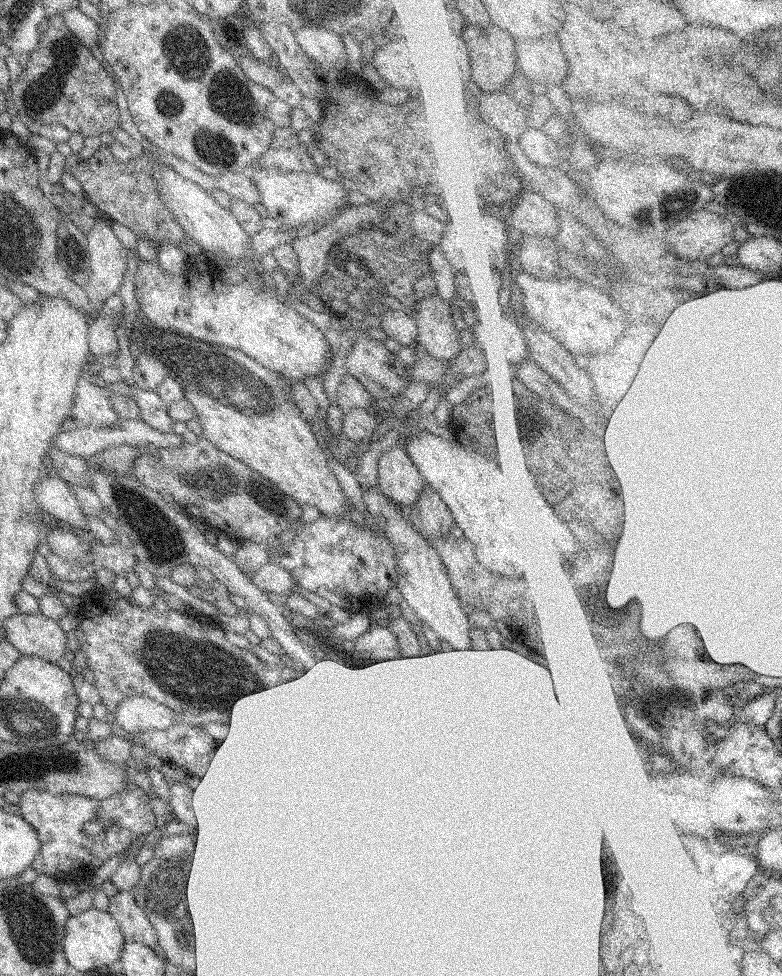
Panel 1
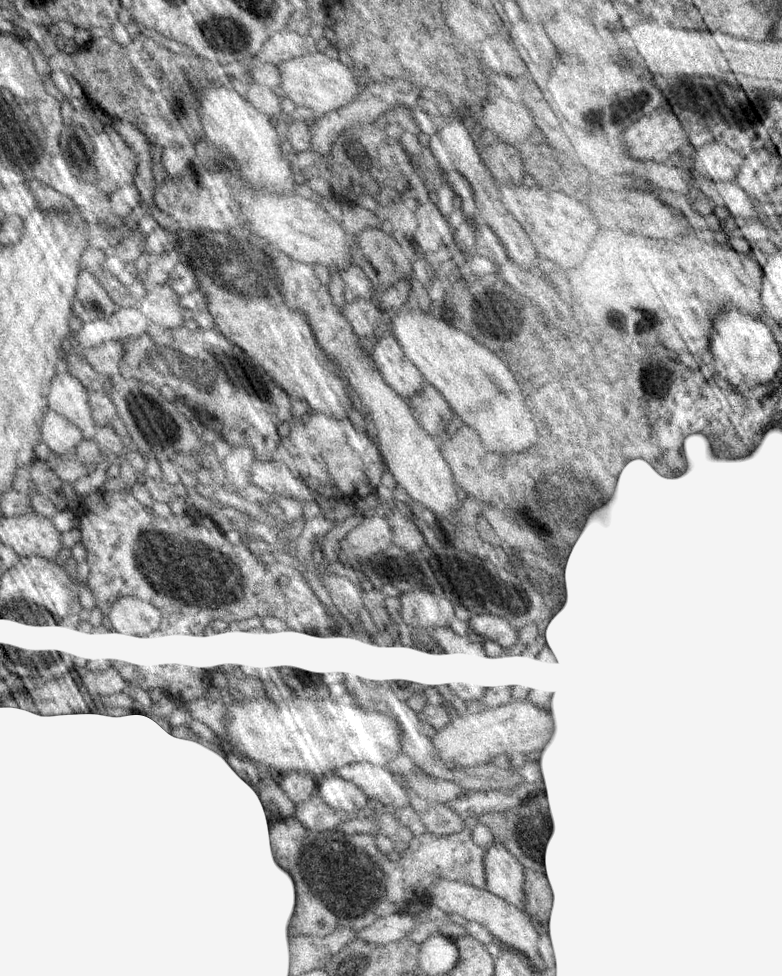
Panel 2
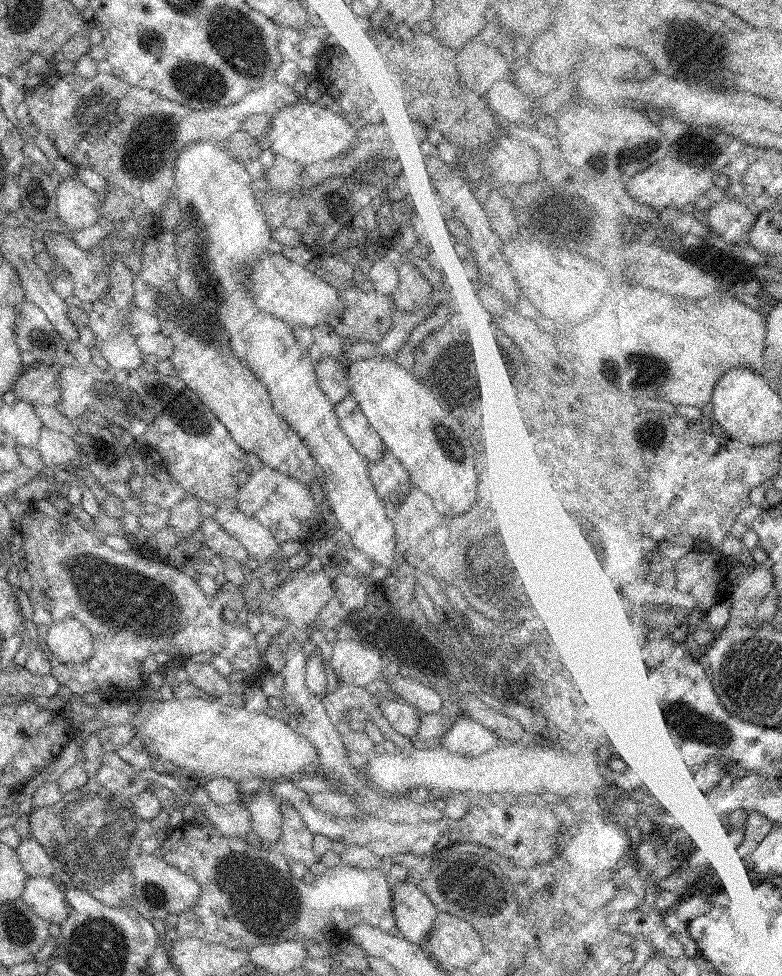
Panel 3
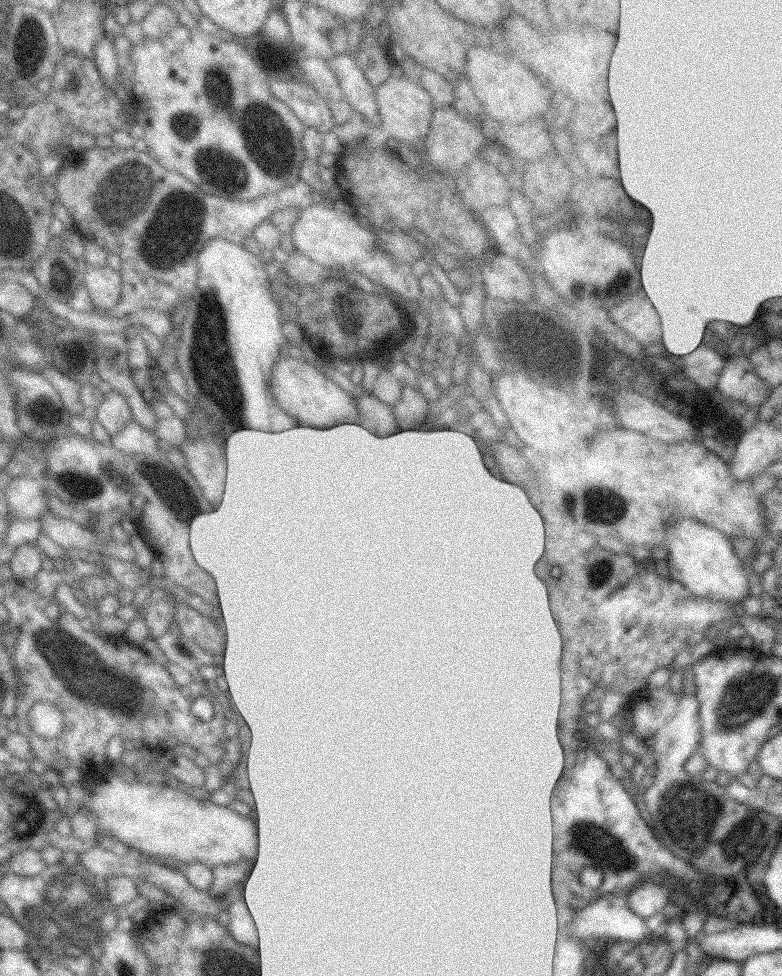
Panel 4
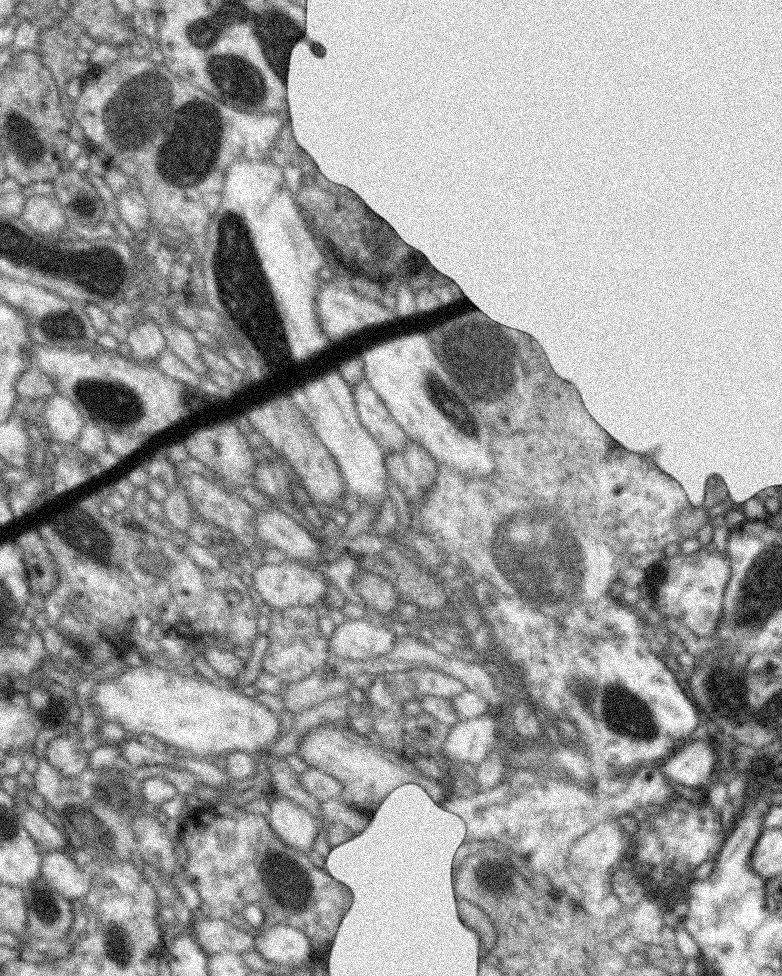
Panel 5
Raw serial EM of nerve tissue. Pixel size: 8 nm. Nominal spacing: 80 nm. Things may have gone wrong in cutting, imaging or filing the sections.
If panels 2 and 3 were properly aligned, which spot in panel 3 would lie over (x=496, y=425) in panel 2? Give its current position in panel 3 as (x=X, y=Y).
(x=440, y=488)

